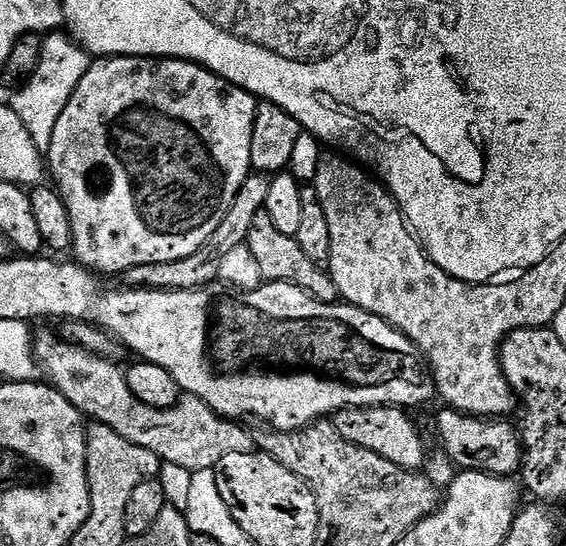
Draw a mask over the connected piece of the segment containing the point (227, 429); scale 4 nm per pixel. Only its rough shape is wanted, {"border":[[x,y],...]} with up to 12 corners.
{"border":[[34,340],[80,416],[192,473],[256,450],[246,426],[183,397],[133,397],[118,362]]}

